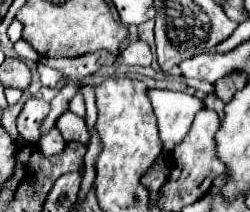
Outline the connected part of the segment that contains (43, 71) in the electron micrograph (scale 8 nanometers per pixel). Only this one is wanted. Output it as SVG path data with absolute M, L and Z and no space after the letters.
M38 65L38 73L40 73L40 81L44 87L50 87L54 89L58 83L64 81L64 75L52 67L46 67L46 65Z

